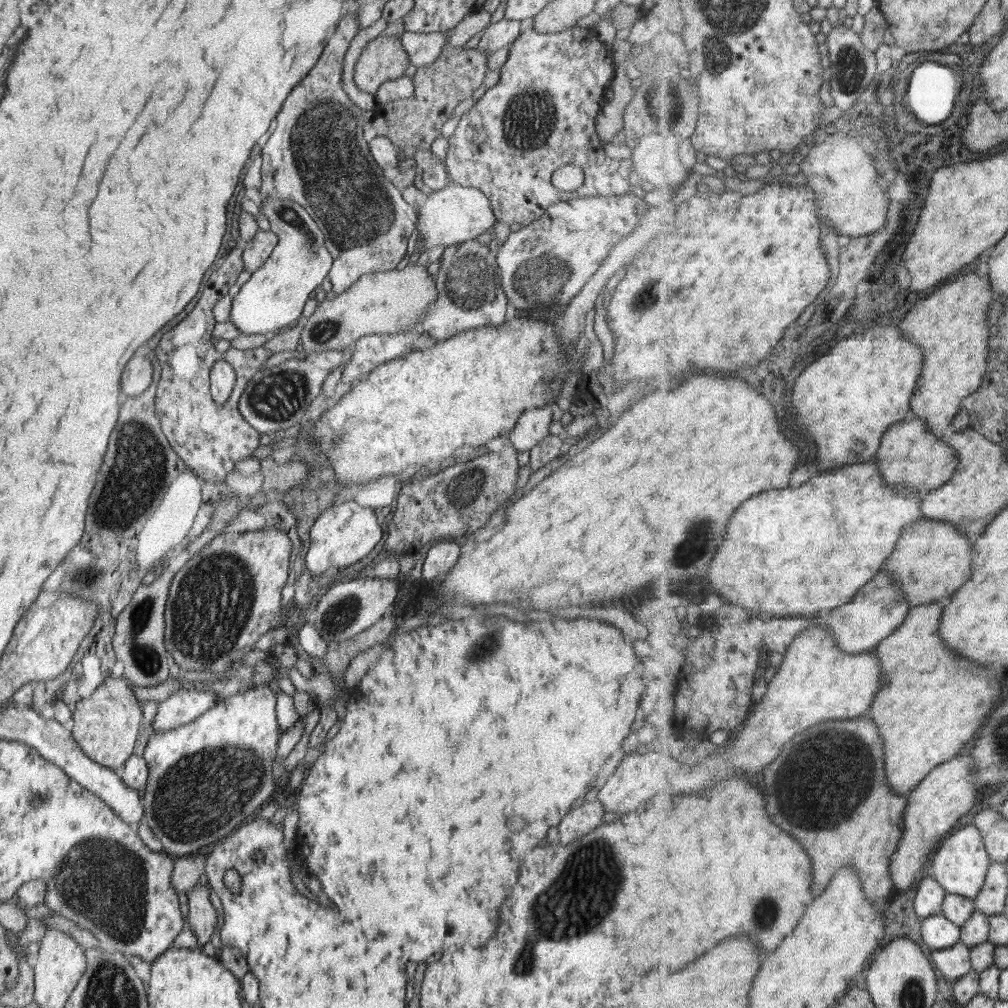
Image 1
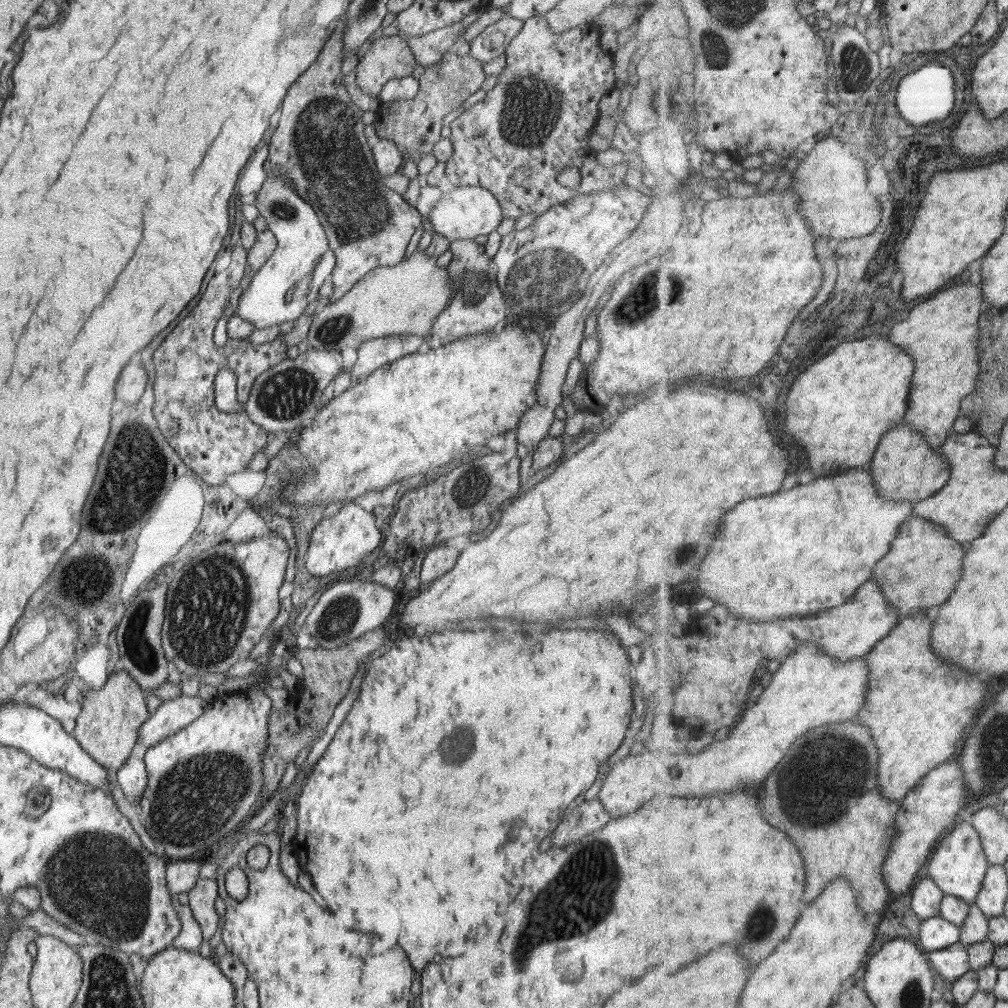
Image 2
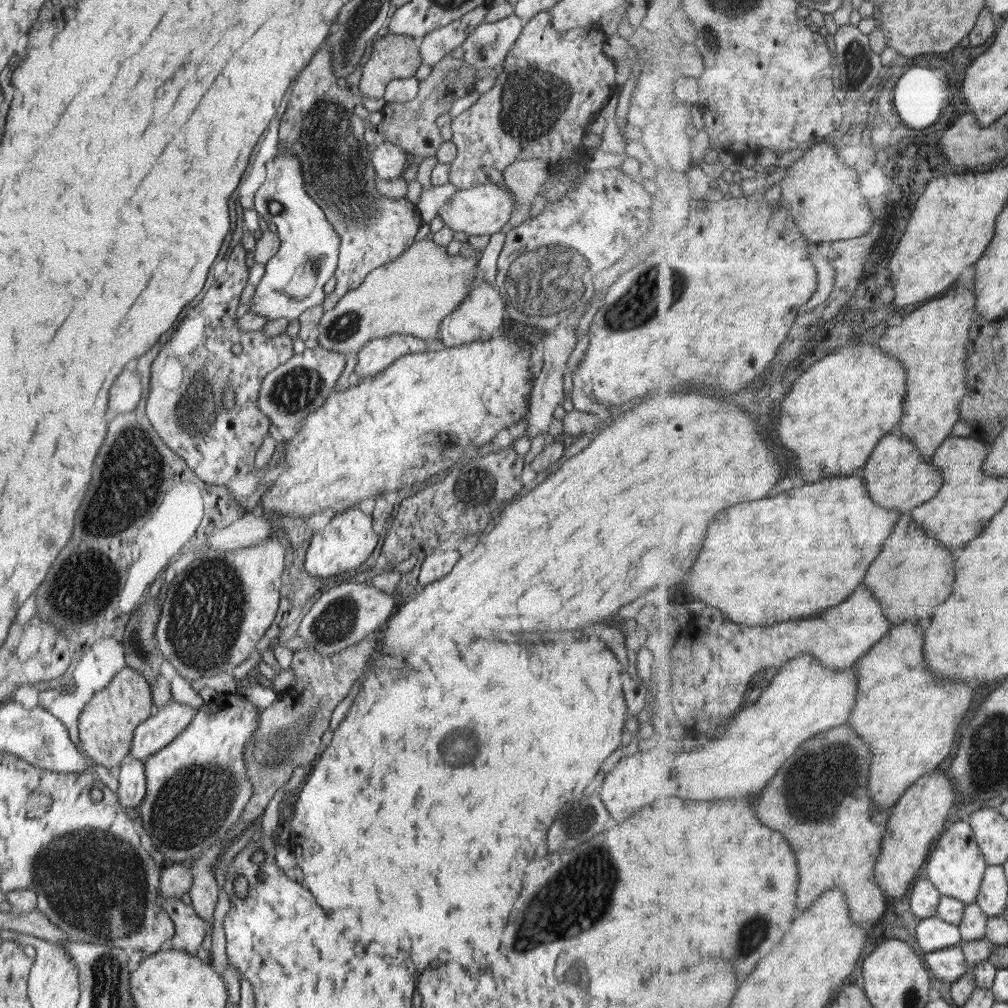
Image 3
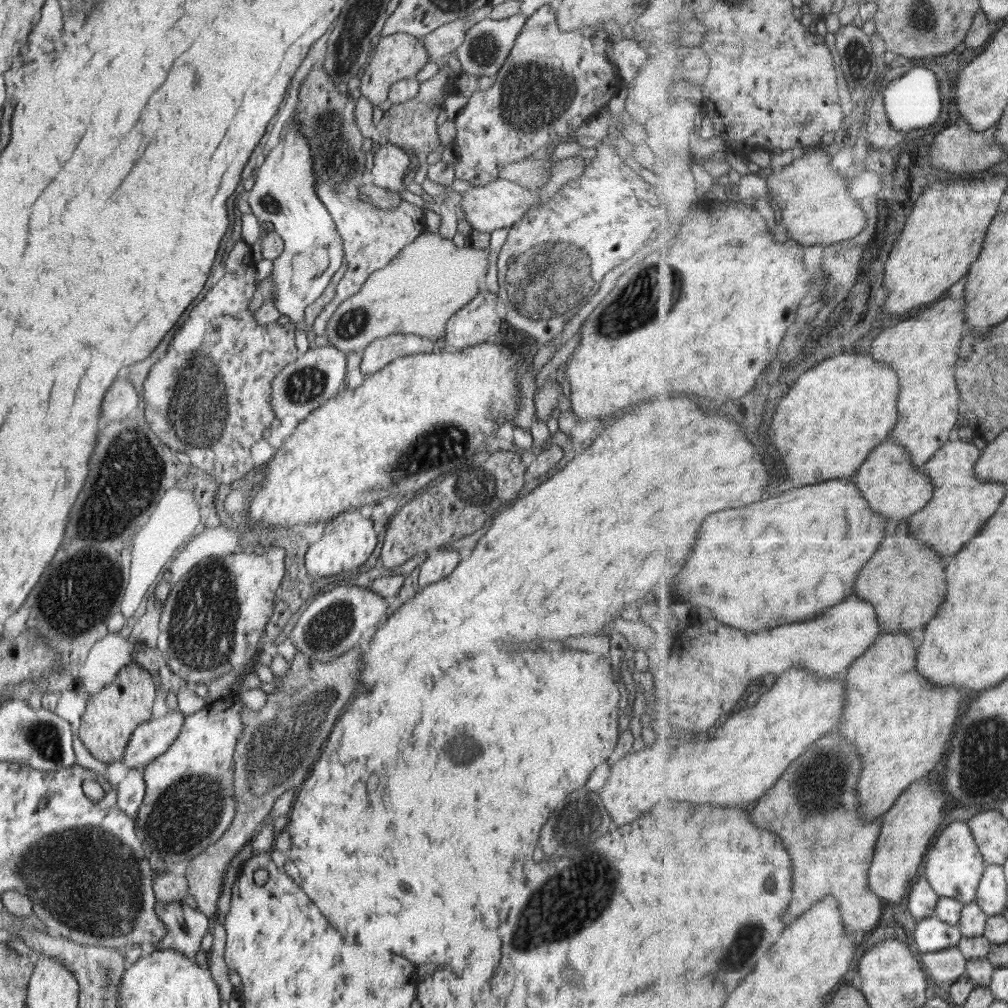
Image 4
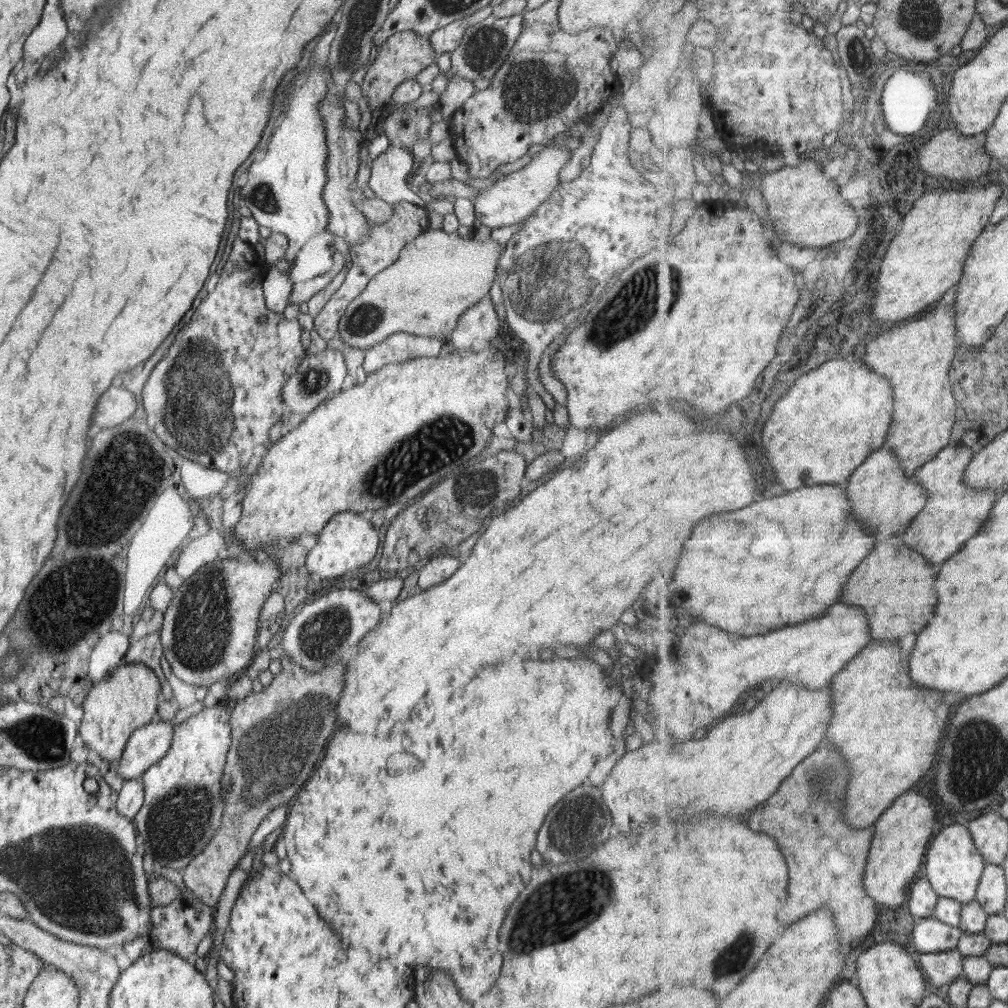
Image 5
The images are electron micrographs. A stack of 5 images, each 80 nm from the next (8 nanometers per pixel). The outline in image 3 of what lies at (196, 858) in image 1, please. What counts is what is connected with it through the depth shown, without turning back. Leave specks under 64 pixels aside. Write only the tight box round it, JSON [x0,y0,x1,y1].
[159,863,192,899]

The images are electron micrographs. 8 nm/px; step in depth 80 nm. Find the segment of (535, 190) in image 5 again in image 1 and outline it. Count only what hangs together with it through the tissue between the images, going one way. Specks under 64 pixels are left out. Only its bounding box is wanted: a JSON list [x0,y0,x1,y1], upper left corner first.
[411,183,498,252]

